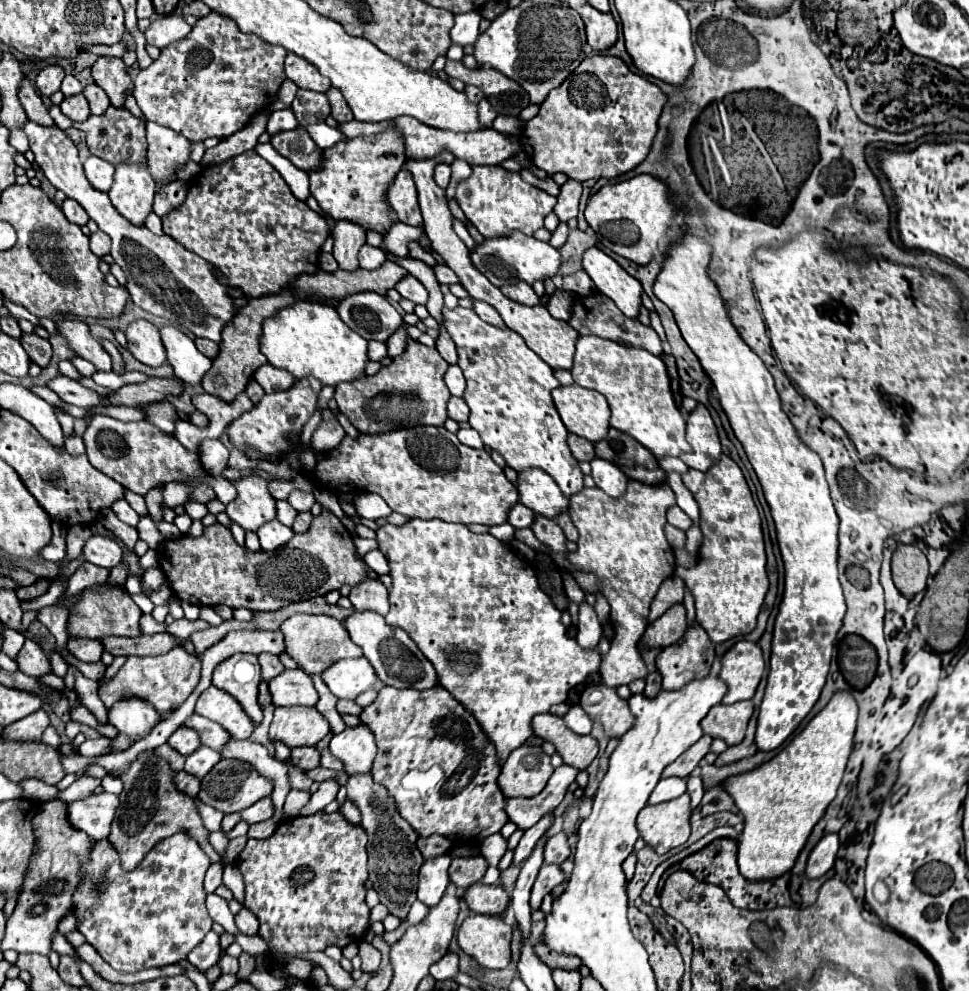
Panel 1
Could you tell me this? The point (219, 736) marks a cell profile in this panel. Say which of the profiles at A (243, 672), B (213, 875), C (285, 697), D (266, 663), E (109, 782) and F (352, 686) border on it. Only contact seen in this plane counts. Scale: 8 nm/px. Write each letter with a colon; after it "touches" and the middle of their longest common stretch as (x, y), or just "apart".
A: apart
B: apart
C: apart
D: apart
E: apart
F: apart

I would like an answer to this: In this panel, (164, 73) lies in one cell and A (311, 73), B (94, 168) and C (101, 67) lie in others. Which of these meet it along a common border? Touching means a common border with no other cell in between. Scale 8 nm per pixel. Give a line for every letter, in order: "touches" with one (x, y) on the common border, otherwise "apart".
A: touches (284, 64)
B: apart
C: touches (132, 83)

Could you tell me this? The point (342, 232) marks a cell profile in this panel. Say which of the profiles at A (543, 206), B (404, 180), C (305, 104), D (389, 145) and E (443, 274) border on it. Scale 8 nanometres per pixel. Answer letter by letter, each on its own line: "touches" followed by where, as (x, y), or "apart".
A: apart
B: apart
C: apart
D: touches (353, 222)
E: apart

